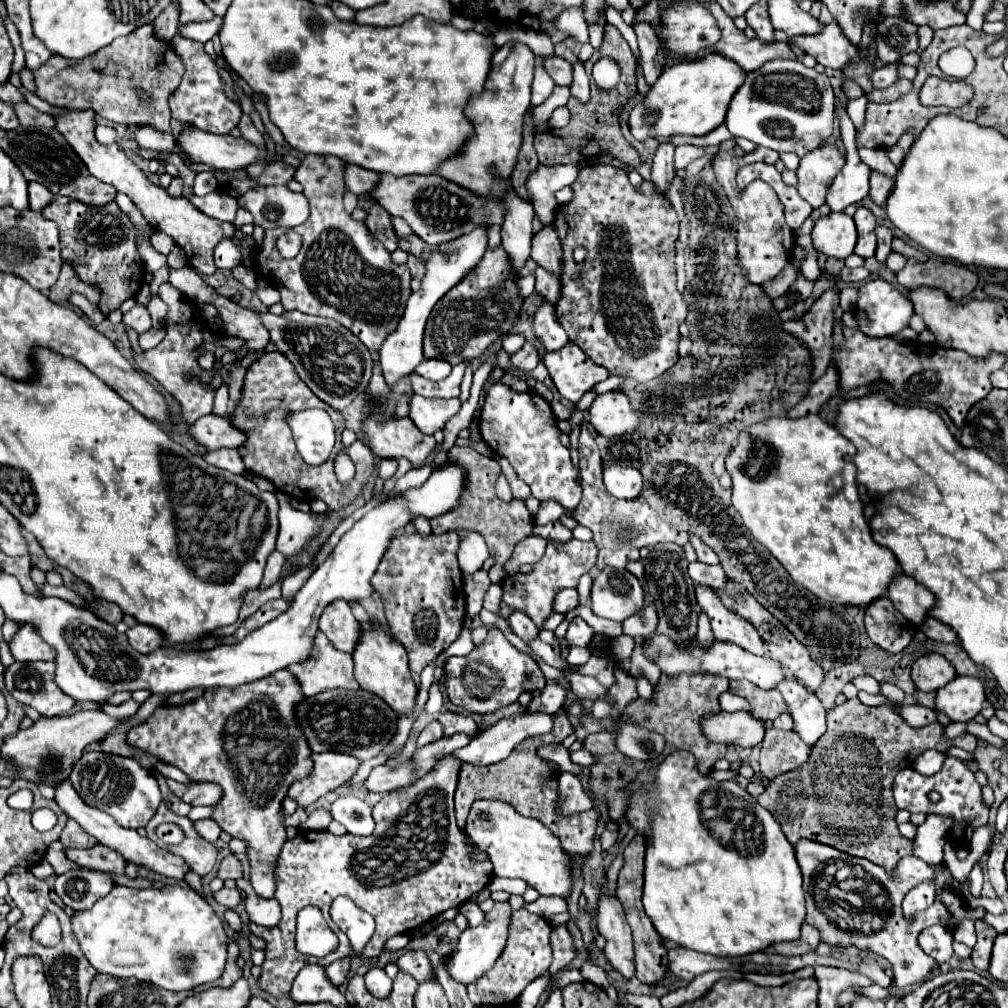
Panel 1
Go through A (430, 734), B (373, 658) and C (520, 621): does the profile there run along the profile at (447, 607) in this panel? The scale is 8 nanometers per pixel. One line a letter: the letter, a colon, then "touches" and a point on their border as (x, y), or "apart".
A: apart
B: touches (406, 651)
C: apart

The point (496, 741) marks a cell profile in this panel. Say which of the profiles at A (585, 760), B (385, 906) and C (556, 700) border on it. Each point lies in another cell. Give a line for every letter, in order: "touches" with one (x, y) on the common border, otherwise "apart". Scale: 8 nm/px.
A: apart
B: touches (457, 759)
C: touches (540, 712)

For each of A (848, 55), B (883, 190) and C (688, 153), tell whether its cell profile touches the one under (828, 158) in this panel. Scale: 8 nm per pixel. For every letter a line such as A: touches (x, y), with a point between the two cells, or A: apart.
A: apart
B: apart
C: apart

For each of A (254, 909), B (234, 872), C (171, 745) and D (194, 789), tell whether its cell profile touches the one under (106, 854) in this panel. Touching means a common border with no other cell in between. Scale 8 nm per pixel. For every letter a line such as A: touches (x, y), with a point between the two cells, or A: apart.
A: apart
B: apart
C: apart
D: apart

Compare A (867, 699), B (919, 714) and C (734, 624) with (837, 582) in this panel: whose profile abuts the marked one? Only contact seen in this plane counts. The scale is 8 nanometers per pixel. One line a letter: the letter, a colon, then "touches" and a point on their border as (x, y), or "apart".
A: apart
B: apart
C: apart

